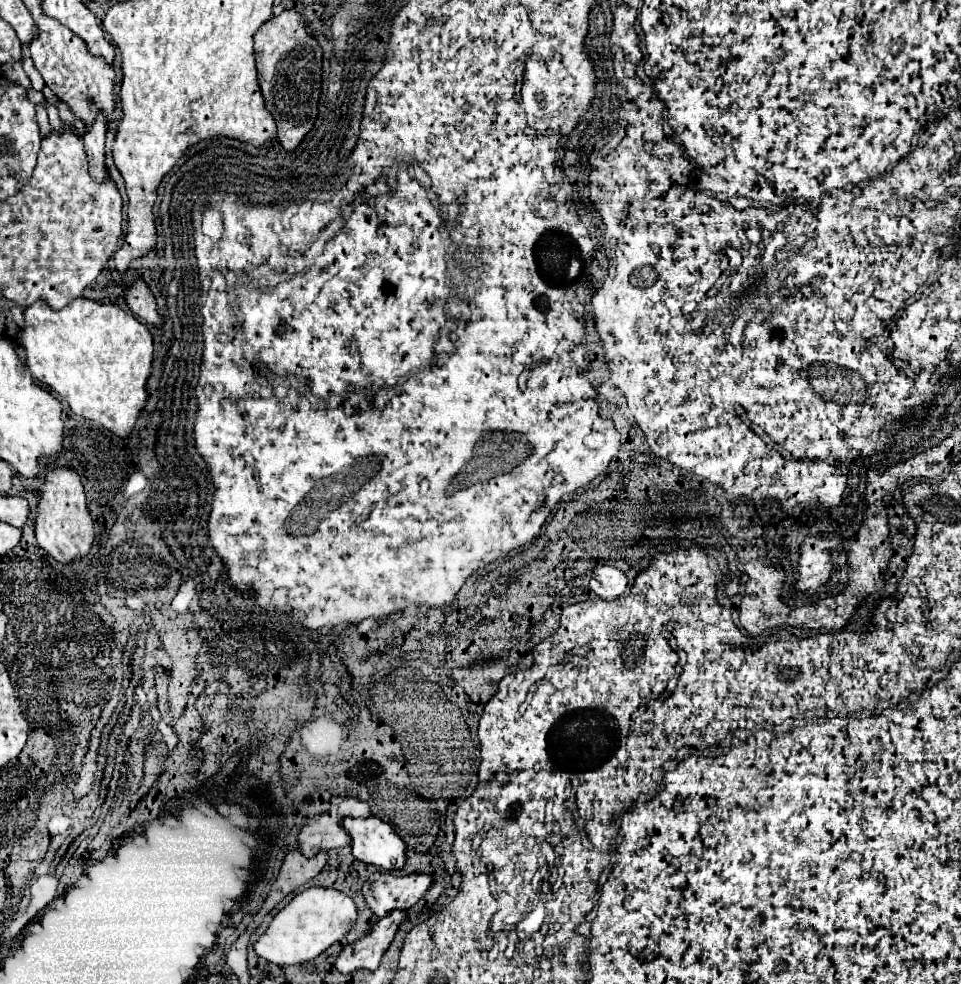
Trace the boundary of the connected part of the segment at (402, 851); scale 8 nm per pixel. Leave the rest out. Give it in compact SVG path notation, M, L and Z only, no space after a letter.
M376 816L344 818L342 826L352 838L354 858L382 870L402 870L406 866L406 844L390 824Z

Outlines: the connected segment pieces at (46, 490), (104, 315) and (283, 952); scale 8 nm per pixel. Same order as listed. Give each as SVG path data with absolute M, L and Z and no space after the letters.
M48 468L46 480L40 492L38 518L36 518L36 540L56 562L70 564L88 556L94 542L94 522L86 508L86 496L80 476L70 468Z
M78 298L64 306L64 312L54 312L48 302L38 300L24 312L26 328L20 330L20 344L26 350L28 370L40 382L60 394L74 414L98 422L118 438L128 438L140 412L146 406L146 382L152 372L152 334L144 324L124 310Z
M308 888L292 898L290 904L286 904L268 926L266 934L260 936L254 950L264 960L284 966L284 964L302 964L318 958L322 952L326 952L334 942L340 942L348 930L356 924L358 910L350 896L332 890L332 888Z

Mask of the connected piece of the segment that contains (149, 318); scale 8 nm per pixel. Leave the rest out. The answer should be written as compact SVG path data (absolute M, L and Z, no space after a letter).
M138 280L138 282L134 282L130 286L130 290L126 294L126 302L128 302L128 308L136 316L140 316L144 322L148 322L148 324L152 324L156 328L162 326L162 318L160 318L160 314L156 310L154 294L150 292L150 288L142 280Z

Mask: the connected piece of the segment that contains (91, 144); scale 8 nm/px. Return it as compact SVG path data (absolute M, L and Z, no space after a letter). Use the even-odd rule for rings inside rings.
M98 118L90 130L86 130L84 146L88 154L88 170L96 182L104 182L108 172L104 164L104 142L106 142L106 122Z

